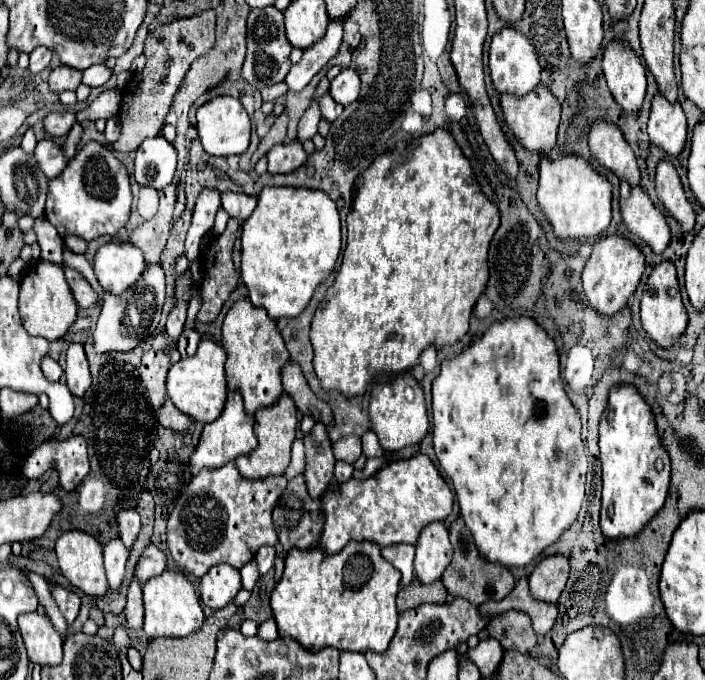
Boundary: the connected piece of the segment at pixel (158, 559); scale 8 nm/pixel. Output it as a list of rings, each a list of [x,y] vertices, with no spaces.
[[[148,544],[144,548],[138,564],[136,564],[136,572],[134,574],[136,574],[136,578],[140,582],[146,582],[150,578],[160,576],[164,572],[164,568],[166,568],[166,554],[158,546]]]

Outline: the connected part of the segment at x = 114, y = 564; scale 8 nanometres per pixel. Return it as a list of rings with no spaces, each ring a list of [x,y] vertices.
[[[110,540],[104,546],[104,568],[108,578],[108,588],[116,590],[124,578],[124,568],[128,560],[128,550],[124,548],[122,540]]]

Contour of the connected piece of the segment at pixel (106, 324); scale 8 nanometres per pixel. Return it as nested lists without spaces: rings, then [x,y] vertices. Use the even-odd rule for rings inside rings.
[[[104,294],[106,302],[102,306],[100,318],[96,322],[96,330],[92,334],[92,344],[96,354],[106,352],[128,352],[134,350],[140,344],[140,336],[130,336],[126,332],[124,314],[126,314],[126,302],[128,298],[116,298],[114,294]],[[114,314],[122,314],[114,316]]]

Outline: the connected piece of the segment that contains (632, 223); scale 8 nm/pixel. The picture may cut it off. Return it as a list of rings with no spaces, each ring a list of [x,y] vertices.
[[[620,186],[620,212],[628,230],[642,238],[654,254],[662,254],[670,242],[670,226],[662,210],[654,206],[642,186]]]

